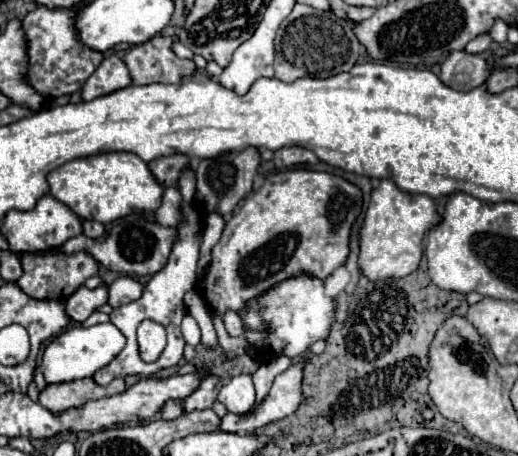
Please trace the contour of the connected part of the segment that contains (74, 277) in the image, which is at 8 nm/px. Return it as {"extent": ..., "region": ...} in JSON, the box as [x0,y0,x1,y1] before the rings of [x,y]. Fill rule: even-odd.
{"extent":[18,252,98,300],"region":[[[76,252],[74,256],[66,254],[24,254],[22,256],[24,274],[18,280],[18,286],[36,300],[64,300],[66,296],[74,294],[90,276],[98,274],[98,262],[86,254]]]}

